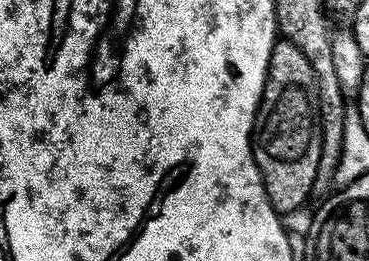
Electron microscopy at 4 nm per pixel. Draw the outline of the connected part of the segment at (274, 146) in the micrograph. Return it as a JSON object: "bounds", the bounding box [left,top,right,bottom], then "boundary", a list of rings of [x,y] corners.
{"bounds":[253,38,321,217],"boundary":[[[278,38],[277,44],[271,49],[271,61],[269,62],[269,72],[265,78],[265,88],[261,94],[261,104],[257,106],[257,116],[253,122],[253,156],[257,162],[257,167],[261,171],[261,176],[265,179],[265,192],[271,201],[271,205],[277,210],[277,214],[288,217],[292,211],[297,211],[309,199],[309,194],[313,195],[315,188],[313,182],[316,177],[316,170],[319,167],[319,157],[321,156],[321,114],[319,113],[319,97],[317,96],[317,82],[315,73],[311,69],[311,61],[303,57],[303,52],[296,45],[291,45],[291,41]]]}

